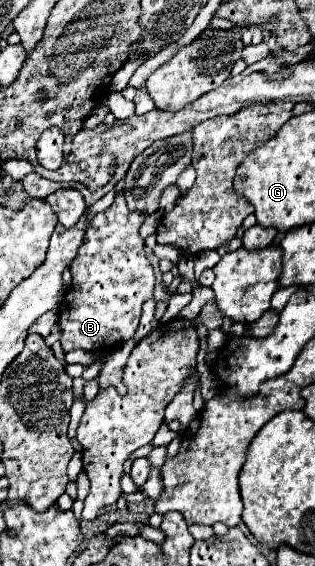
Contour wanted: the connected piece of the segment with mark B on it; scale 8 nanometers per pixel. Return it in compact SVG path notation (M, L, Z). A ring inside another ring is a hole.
M122 192L114 204L96 214L86 230L84 244L78 250L70 270L72 288L60 304L60 344L64 352L80 348L86 352L106 352L130 340L138 328L142 304L154 294L154 270L144 254L144 240L138 230L144 214L128 210Z

